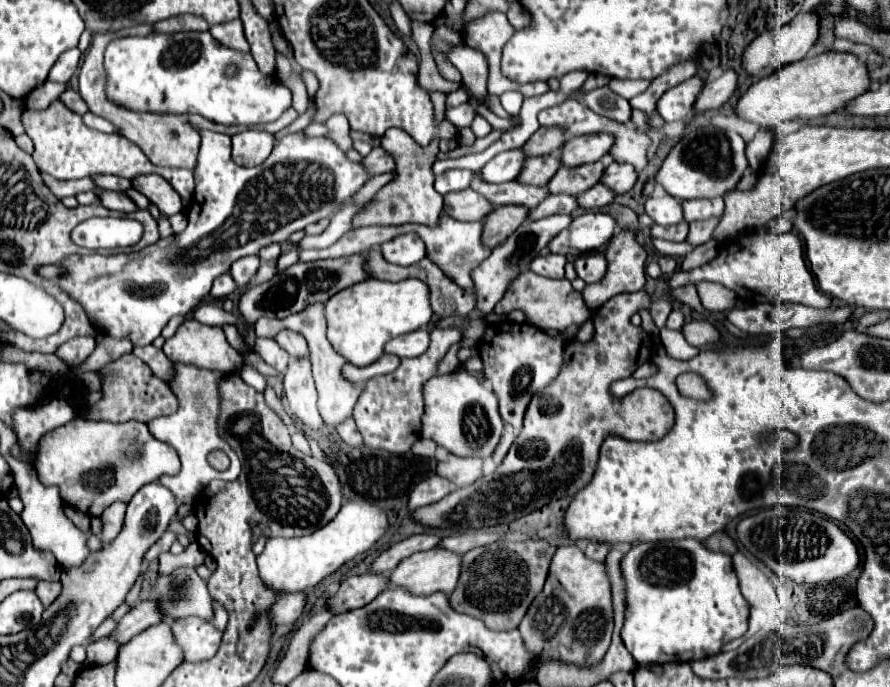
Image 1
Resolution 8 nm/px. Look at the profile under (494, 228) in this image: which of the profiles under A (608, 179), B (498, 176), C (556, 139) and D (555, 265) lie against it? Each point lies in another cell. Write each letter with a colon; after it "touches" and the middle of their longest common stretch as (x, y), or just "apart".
A: apart
B: apart
C: apart
D: apart

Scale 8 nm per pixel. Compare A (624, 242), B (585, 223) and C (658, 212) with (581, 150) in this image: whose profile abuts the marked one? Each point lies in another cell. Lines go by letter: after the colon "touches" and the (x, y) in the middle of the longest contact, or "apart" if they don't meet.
A: apart
B: apart
C: apart

